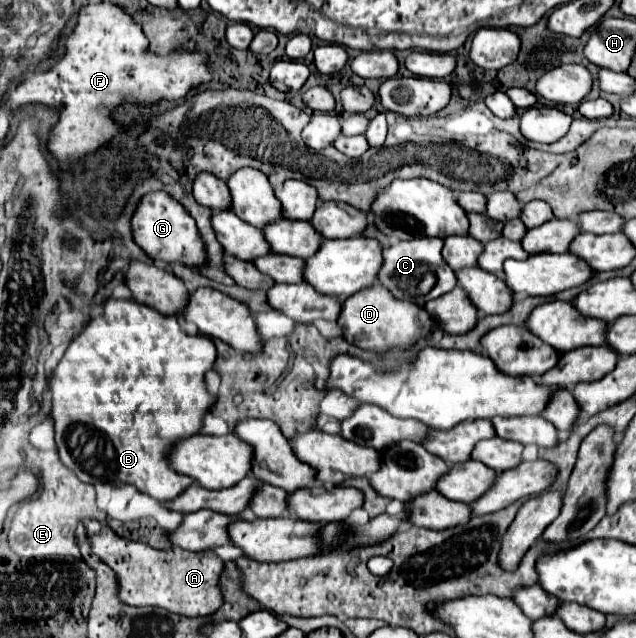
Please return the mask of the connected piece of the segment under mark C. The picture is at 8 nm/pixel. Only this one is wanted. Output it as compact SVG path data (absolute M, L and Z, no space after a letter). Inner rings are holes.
M419 237L419 239L411 239L411 241L401 241L401 243L395 243L387 249L383 249L385 263L379 273L379 283L385 289L389 289L397 299L405 299L415 305L425 305L427 301L449 293L451 289L455 289L457 279L455 279L455 273L451 271L451 267L445 263L441 249L443 249L443 239L439 239L439 237ZM427 275L435 277L431 287L427 287L423 283Z

